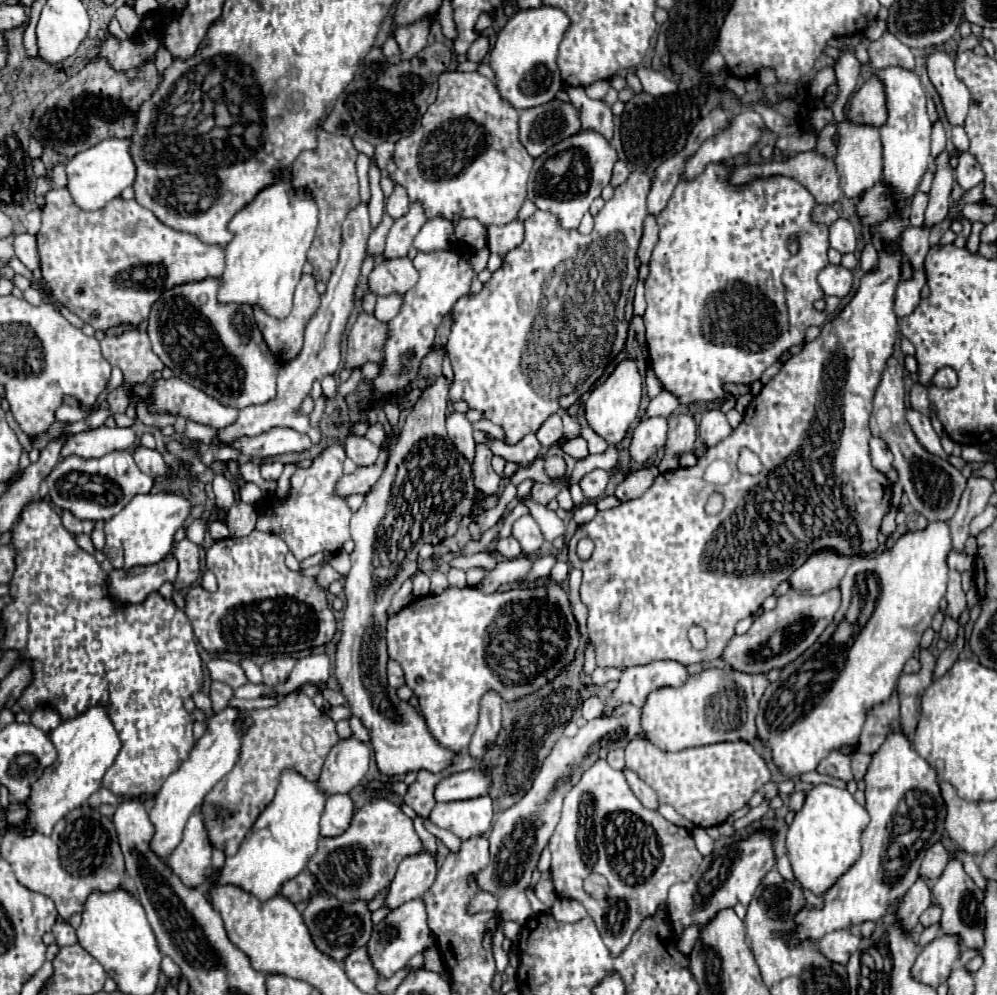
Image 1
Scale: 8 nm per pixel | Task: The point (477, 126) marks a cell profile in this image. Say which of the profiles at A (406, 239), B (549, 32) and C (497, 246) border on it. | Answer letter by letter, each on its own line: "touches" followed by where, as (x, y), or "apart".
A: touches (422, 205)
B: touches (504, 97)
C: touches (501, 225)

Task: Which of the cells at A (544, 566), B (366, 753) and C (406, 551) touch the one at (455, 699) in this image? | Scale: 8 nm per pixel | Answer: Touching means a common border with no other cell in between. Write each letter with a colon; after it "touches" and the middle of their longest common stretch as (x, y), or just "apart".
A: touches (534, 581)
B: apart
C: touches (433, 734)

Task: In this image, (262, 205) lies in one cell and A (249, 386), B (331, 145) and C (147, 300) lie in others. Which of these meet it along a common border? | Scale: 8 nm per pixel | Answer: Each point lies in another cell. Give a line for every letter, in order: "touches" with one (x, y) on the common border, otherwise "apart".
A: touches (229, 302)
B: touches (317, 207)
C: touches (225, 261)

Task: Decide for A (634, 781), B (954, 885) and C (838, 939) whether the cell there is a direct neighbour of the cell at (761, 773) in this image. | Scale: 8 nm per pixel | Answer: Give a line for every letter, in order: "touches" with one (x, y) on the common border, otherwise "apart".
A: touches (645, 781)
B: apart
C: apart

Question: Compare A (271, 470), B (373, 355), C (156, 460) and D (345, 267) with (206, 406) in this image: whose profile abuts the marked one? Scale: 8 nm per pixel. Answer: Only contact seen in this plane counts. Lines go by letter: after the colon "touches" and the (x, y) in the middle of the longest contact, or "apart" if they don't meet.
A: apart
B: apart
C: apart
D: touches (233, 422)

